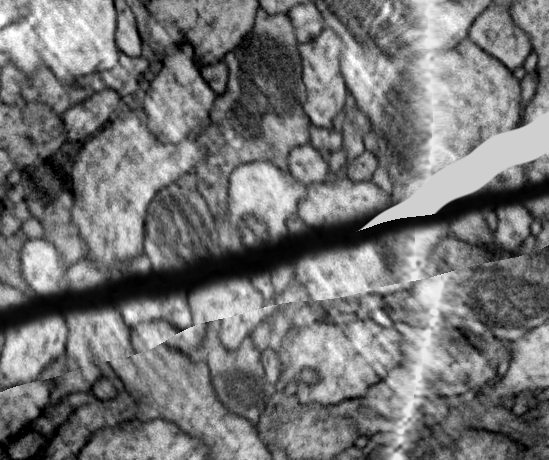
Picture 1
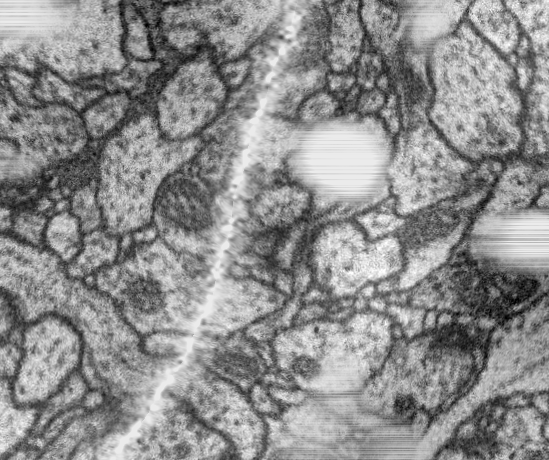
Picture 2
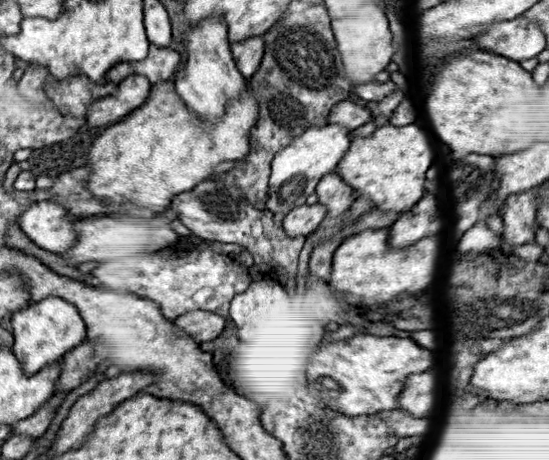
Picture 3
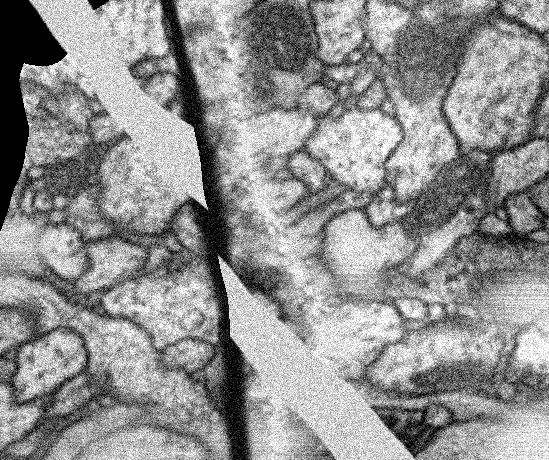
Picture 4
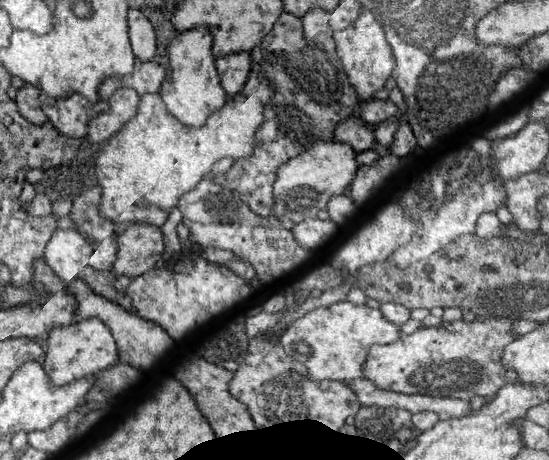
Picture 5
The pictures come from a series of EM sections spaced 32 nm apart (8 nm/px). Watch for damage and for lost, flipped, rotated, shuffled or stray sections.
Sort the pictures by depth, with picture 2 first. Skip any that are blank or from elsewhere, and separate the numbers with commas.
2, 1, 4, 3, 5

